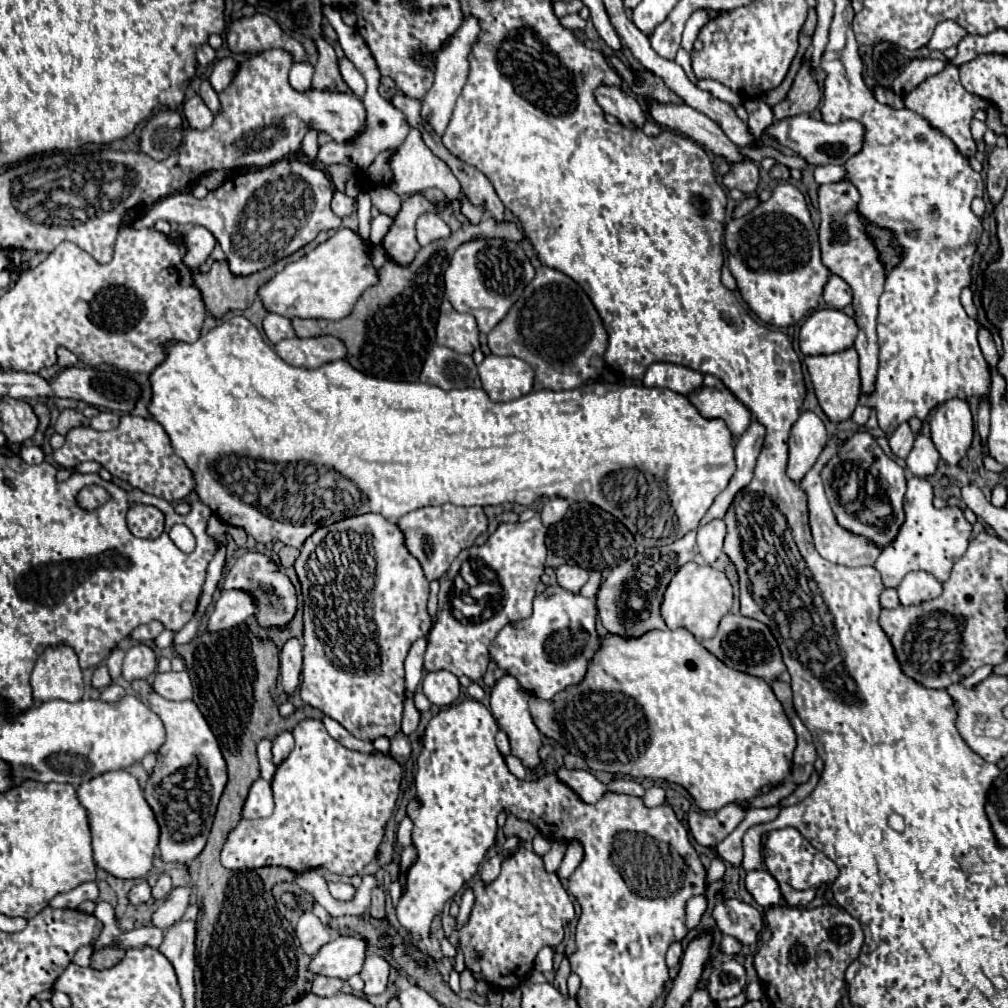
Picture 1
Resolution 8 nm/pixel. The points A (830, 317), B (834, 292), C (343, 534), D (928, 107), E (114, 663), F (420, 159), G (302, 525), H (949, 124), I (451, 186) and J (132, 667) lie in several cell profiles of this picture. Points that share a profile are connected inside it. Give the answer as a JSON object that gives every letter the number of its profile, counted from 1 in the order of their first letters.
{"A":1,"B":2,"C":3,"D":4,"E":5,"F":6,"G":7,"H":4,"I":6,"J":8}

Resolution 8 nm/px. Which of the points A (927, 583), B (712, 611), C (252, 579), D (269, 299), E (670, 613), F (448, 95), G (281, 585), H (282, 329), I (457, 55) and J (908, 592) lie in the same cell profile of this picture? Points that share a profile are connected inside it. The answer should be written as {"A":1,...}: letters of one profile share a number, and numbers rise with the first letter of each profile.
{"A":1,"B":2,"C":3,"D":4,"E":2,"F":5,"G":3,"H":6,"I":5,"J":1}

